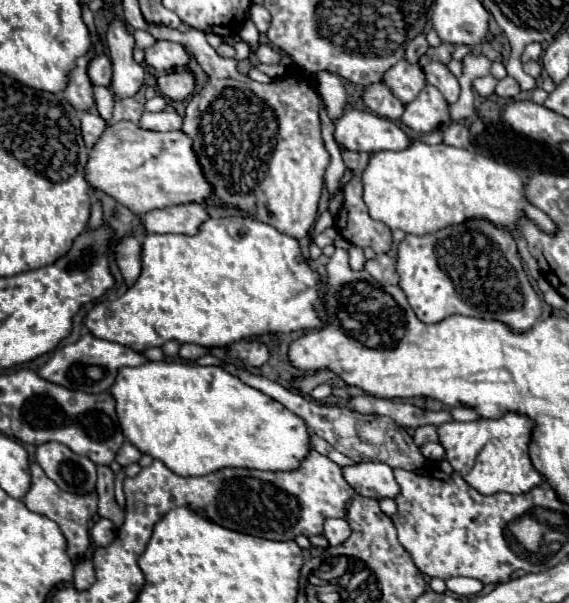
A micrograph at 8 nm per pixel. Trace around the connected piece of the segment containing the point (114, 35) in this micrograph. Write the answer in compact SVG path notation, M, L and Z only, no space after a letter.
M111 20L107 28L107 46L113 62L113 82L109 90L115 94L115 98L135 96L143 82L143 68L133 62L135 38L129 32L125 20Z

